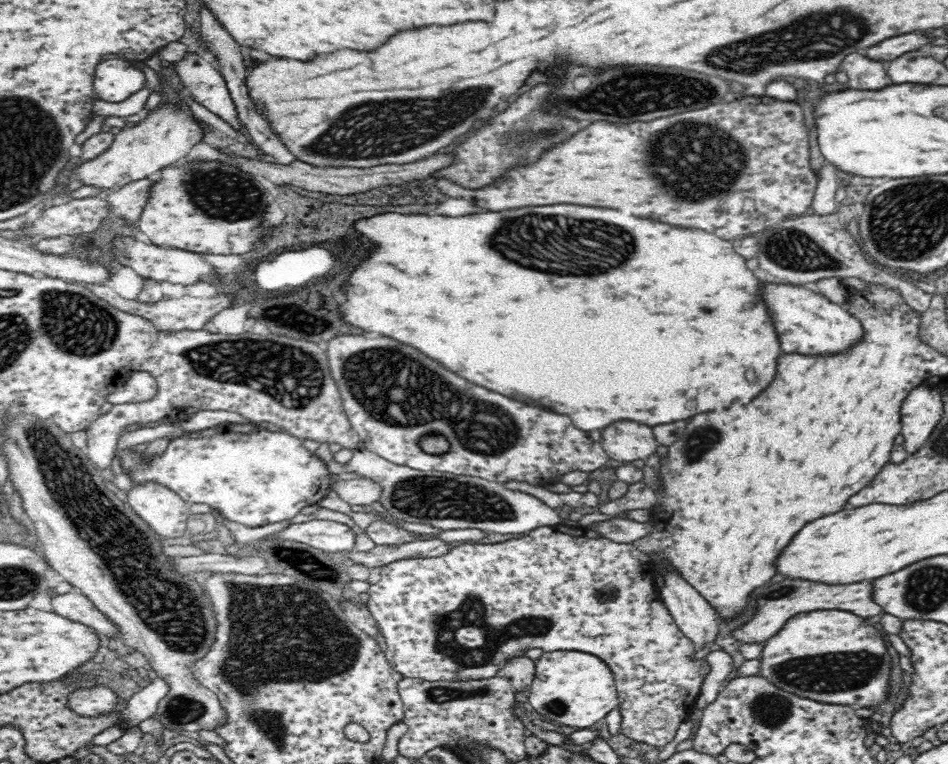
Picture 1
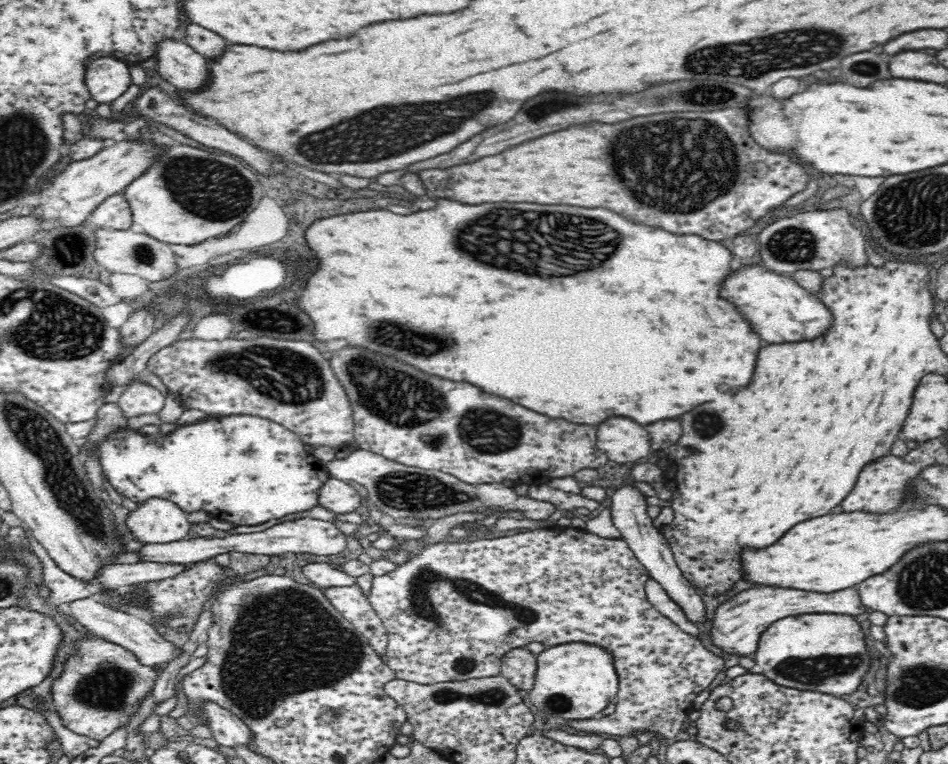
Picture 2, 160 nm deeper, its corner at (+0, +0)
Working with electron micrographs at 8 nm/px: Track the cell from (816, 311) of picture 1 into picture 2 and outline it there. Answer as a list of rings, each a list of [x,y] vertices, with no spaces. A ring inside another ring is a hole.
[[[758,263],[732,270],[732,284],[726,278],[720,288],[720,296],[736,304],[736,310],[750,322],[754,332],[764,342],[800,342],[804,338],[816,338],[832,324],[832,314],[813,294],[809,294],[789,275],[778,275]]]

